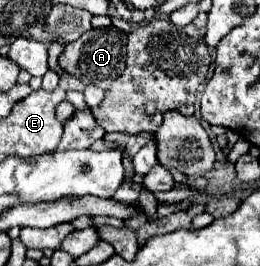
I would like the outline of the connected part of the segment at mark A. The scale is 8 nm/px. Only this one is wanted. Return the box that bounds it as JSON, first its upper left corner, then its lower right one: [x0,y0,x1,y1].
[59,27,127,89]

